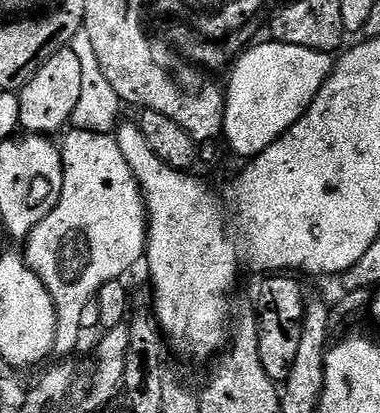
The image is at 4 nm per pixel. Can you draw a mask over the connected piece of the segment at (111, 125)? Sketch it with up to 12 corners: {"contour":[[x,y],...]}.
{"contour":[[91,36],[60,143],[63,192],[25,263],[81,338],[103,284],[147,254],[145,199],[113,135],[121,97]]}

